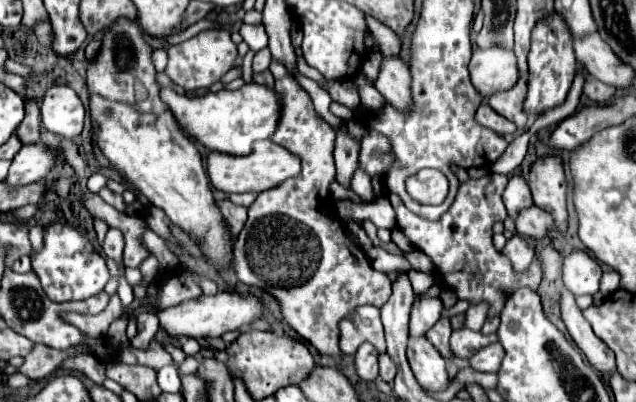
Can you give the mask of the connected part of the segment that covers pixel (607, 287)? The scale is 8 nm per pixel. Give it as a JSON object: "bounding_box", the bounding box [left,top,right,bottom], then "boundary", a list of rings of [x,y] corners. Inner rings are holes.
{"bounding_box":[600,271,620,295],"boundary":[[[606,271],[602,275],[602,281],[600,281],[600,293],[602,295],[610,295],[610,293],[614,293],[618,289],[618,285],[620,285],[620,273]]]}

